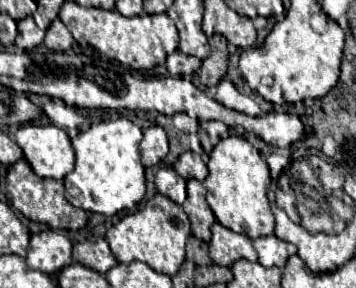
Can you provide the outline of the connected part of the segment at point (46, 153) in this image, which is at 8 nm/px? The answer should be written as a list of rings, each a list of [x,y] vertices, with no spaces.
[[[26,124],[16,132],[16,144],[40,178],[62,180],[75,166],[68,134],[52,124]]]

